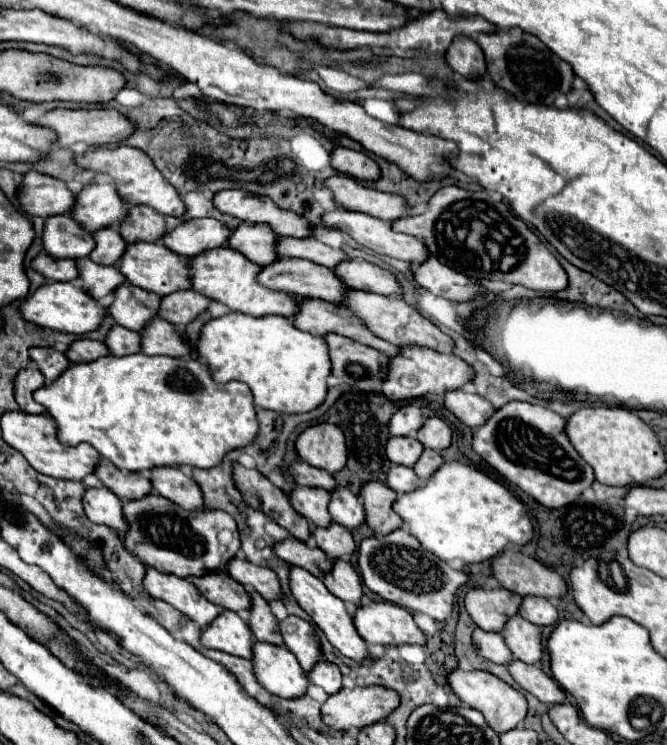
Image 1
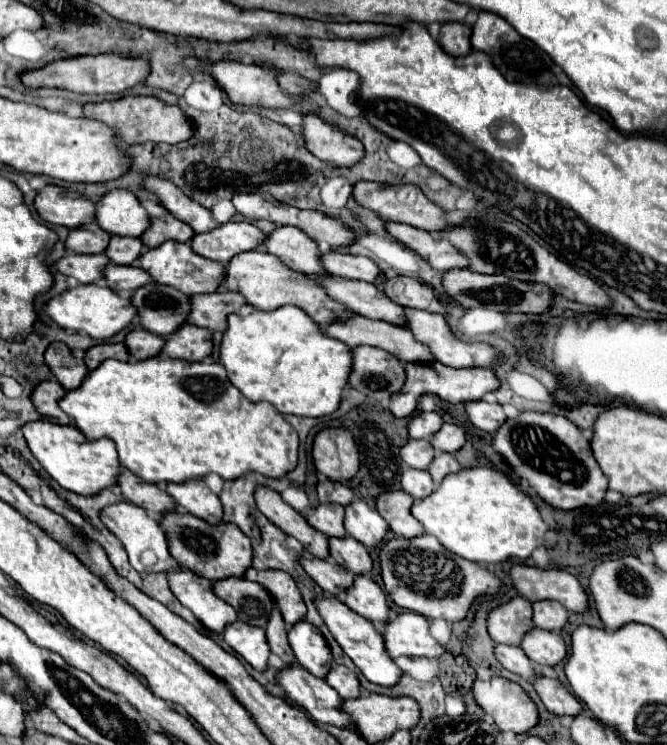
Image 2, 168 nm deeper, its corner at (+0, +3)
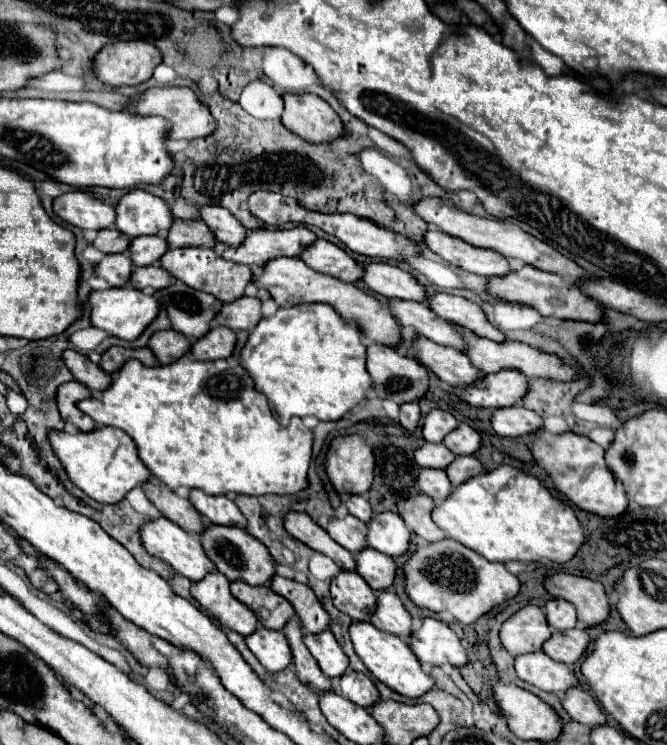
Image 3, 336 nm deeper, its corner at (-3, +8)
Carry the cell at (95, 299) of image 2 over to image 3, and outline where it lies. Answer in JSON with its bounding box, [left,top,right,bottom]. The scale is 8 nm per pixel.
[90,287,160,341]

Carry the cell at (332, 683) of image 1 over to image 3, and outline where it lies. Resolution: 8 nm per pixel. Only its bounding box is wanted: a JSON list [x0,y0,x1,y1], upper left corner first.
[340,671,380,709]

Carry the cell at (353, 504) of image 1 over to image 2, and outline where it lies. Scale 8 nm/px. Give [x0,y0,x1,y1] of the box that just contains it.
[345,498,389,548]

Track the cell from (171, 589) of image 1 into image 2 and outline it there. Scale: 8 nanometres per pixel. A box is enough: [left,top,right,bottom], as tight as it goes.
[167,570,237,634]

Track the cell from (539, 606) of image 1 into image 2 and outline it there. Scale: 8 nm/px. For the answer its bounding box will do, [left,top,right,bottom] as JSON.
[533,600,567,630]

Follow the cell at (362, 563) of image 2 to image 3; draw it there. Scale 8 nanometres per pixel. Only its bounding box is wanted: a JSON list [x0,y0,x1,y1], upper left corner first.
[356,547,396,591]

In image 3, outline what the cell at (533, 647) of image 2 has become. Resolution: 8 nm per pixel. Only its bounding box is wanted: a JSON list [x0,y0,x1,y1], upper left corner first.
[544,629,590,665]

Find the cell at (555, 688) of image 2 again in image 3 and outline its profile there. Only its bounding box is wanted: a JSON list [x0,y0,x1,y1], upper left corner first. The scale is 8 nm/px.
[562,687,608,729]

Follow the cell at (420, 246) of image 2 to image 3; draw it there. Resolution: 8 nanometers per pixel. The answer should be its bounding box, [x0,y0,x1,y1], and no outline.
[424,231,510,277]

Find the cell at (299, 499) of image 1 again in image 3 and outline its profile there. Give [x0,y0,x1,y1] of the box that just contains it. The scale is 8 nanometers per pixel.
[326,515,368,553]

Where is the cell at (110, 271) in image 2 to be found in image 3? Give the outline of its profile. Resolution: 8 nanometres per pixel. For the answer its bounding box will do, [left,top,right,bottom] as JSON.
[130,265,176,289]

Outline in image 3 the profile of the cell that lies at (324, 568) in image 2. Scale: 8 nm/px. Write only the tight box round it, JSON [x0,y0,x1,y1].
[332,571,376,621]

